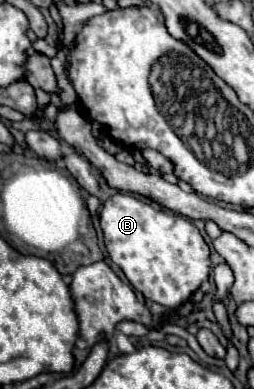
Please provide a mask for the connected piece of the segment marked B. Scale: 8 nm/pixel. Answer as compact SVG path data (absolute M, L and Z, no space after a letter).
M132 194L110 196L100 212L104 244L114 264L122 268L128 282L152 302L178 310L200 288L212 270L210 246L200 230L184 216L156 208Z

